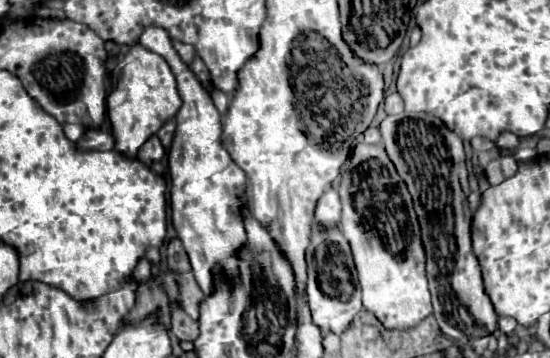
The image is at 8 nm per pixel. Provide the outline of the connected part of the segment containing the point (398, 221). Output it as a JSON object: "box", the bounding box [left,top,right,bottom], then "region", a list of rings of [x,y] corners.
{"box":[338,144,432,328],"region":[[[356,144],[350,158],[344,164],[338,194],[342,200],[342,220],[340,220],[340,232],[346,236],[352,248],[358,282],[362,286],[362,302],[364,308],[376,314],[376,318],[386,328],[412,328],[420,320],[432,314],[430,304],[430,290],[428,290],[428,278],[424,272],[424,250],[420,242],[420,230],[418,230],[418,218],[412,208],[410,192],[404,184],[404,180],[396,174],[394,164],[390,162],[386,150],[382,144]]]}

